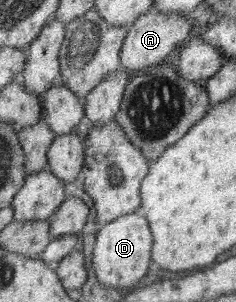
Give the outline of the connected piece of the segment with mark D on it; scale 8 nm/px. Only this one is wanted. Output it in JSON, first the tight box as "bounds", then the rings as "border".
{"bounds":[93,211,154,286],"border":[[[140,211],[122,216],[99,231],[94,250],[93,269],[107,286],[135,286],[149,272],[154,234],[149,219]]]}

